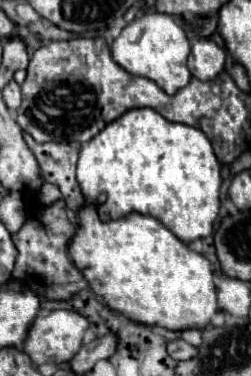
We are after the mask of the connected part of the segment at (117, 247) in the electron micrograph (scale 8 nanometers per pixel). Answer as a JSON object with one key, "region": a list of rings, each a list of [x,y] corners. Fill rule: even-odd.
{"region":[[[102,197],[96,203],[86,203],[78,211],[78,233],[68,243],[68,255],[74,261],[76,269],[82,273],[82,277],[88,281],[90,289],[100,295],[112,311],[118,311],[124,317],[146,325],[158,325],[170,331],[208,327],[212,315],[218,311],[210,261],[200,253],[188,249],[186,243],[174,237],[174,233],[170,233],[158,219],[150,215],[130,213],[116,221],[100,221],[96,209],[100,203]]]}

